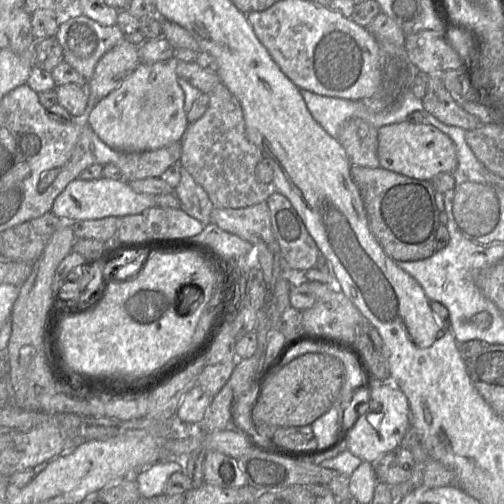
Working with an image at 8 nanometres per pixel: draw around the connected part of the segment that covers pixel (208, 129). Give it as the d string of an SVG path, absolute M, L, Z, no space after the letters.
M219 83L209 93L205 113L187 126L182 137L180 167L186 169L207 193L214 208L245 208L265 202L272 188L258 181L255 169L263 153L246 136L239 100Z

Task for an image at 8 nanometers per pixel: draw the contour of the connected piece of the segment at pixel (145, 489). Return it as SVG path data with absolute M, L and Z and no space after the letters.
M159 460L138 472L135 480L141 497L163 494L168 478L178 471L184 472L182 460Z

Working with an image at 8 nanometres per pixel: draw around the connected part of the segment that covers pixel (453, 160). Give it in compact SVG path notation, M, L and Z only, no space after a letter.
M403 122L378 128L378 160L380 167L406 177L430 181L439 173L451 173L457 167L456 148L449 136L428 123Z

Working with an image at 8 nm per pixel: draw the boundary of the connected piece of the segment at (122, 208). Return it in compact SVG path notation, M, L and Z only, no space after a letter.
M107 178L95 180L76 179L68 184L56 198L51 213L60 219L85 221L106 217L123 218L129 215L142 214L155 206L155 195L135 192L126 181L115 181Z

